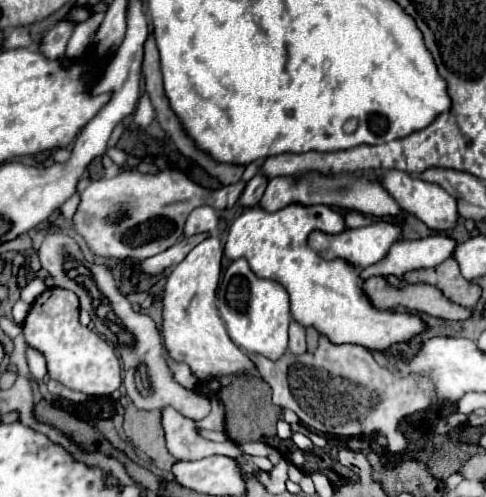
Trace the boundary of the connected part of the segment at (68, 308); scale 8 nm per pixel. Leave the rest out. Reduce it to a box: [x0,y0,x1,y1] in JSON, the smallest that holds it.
[23,289,121,397]

